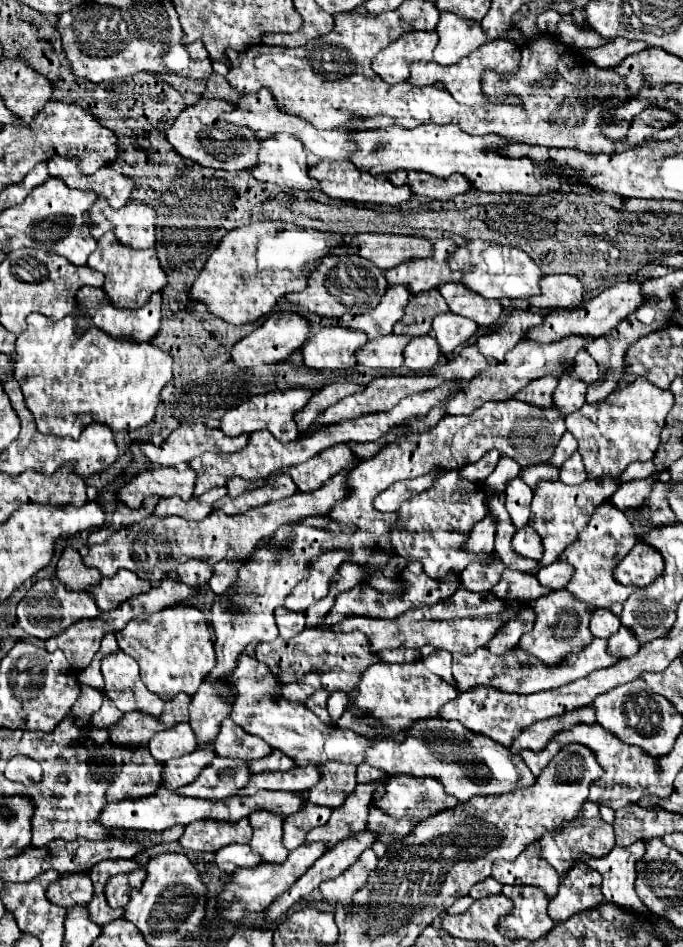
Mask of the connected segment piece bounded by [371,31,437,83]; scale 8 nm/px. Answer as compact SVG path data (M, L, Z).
M413 31L403 33L389 47L379 51L373 59L373 71L387 83L401 83L407 79L407 71L413 59L431 59L433 49L437 47L437 35Z

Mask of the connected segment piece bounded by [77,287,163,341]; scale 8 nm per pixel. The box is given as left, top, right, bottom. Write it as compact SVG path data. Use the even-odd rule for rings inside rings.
M83 287L81 291L77 291L77 301L87 309L87 313L91 315L93 323L107 331L111 337L133 337L135 341L151 341L159 327L161 327L161 293L153 293L149 303L145 303L143 307L139 309L121 309L121 307L115 307L111 303L111 299L107 297L107 293L103 291L103 287Z

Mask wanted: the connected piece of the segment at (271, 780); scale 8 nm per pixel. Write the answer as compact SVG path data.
M317 765L293 767L289 771L265 771L251 775L251 783L239 795L255 795L261 789L281 789L281 791L309 791L321 779L321 769Z

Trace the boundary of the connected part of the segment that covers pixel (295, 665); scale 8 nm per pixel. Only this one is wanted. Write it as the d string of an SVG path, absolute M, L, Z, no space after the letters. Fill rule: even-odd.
M309 627L303 629L299 635L295 635L289 641L275 639L271 643L259 643L255 657L265 663L275 677L281 681L291 681L291 679L301 679L309 669L313 671L323 671L323 687L327 687L329 693L335 689L343 691L353 691L351 683L359 681L359 675L371 665L377 663L377 653L369 649L367 637L361 631L351 631L351 633L337 633L321 627ZM311 663L311 665L309 665ZM353 677L353 679L349 679Z

